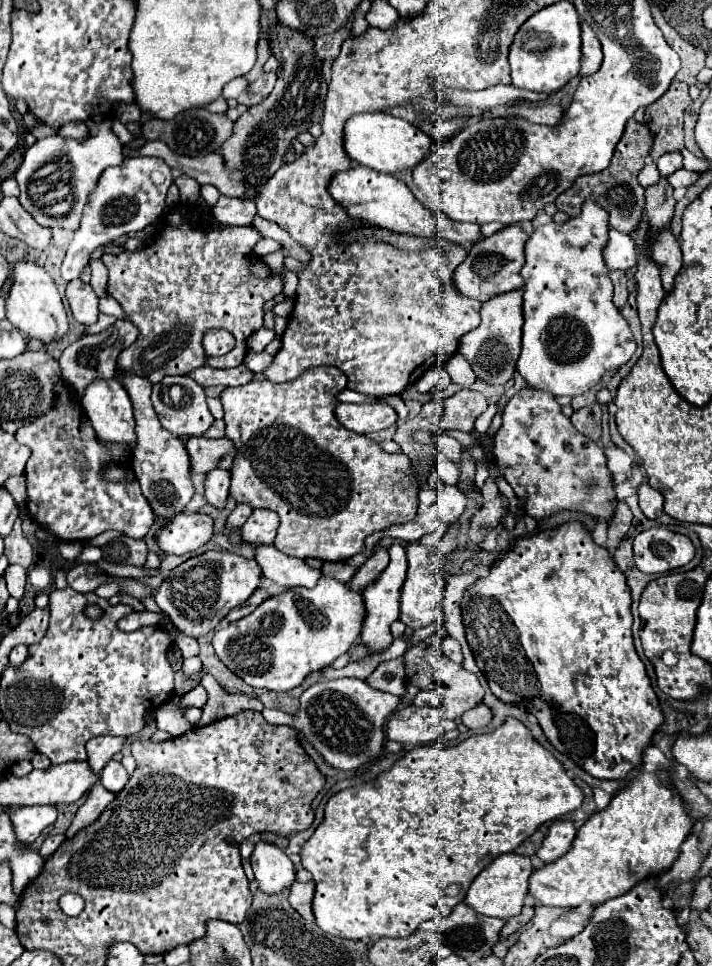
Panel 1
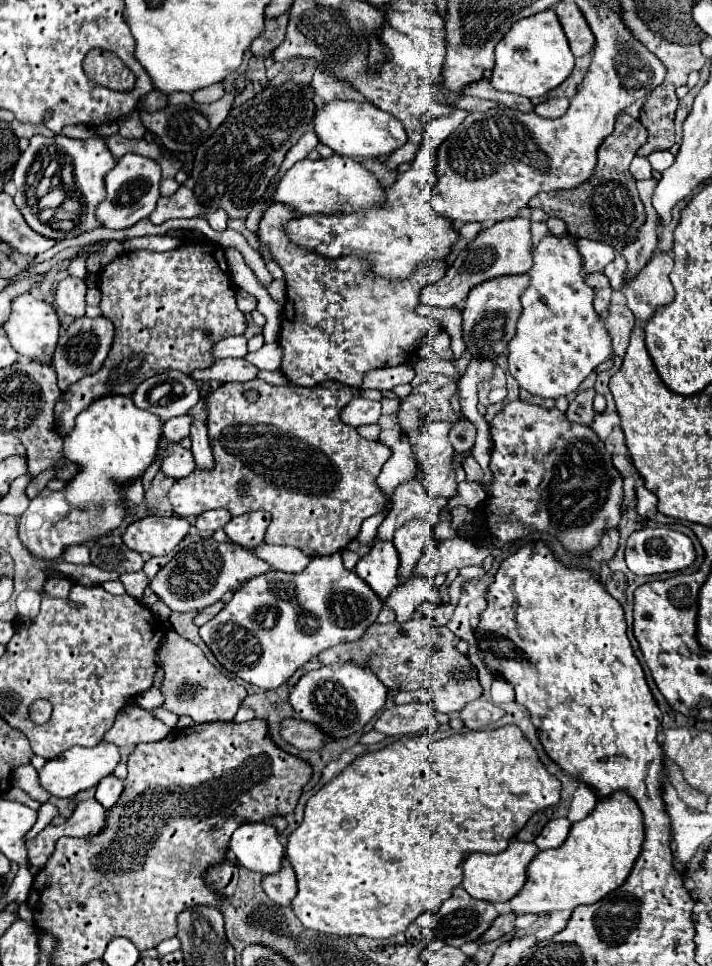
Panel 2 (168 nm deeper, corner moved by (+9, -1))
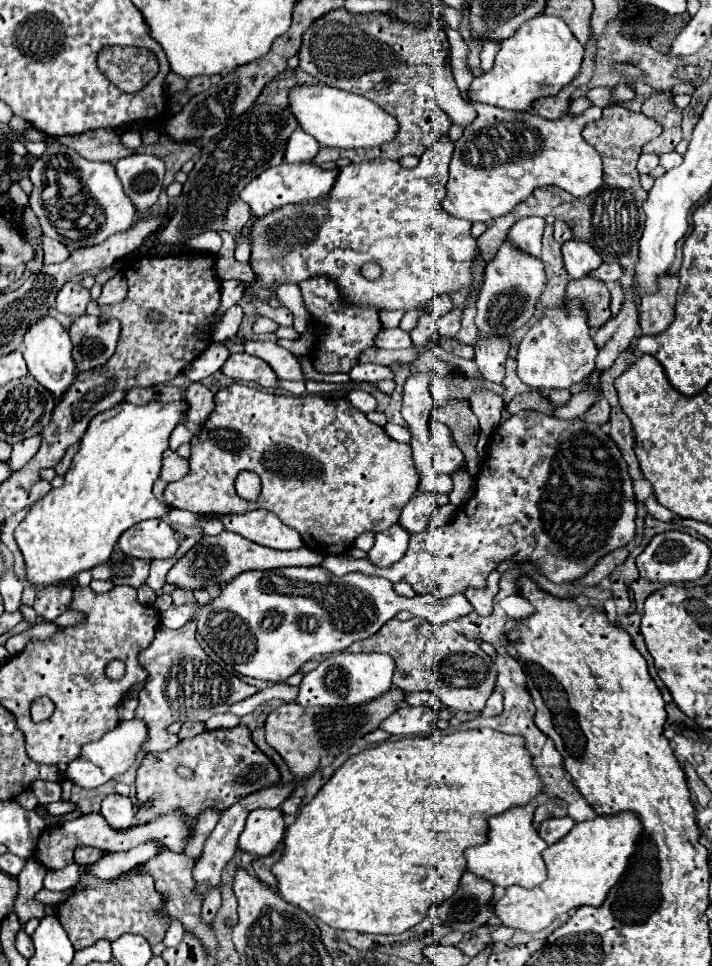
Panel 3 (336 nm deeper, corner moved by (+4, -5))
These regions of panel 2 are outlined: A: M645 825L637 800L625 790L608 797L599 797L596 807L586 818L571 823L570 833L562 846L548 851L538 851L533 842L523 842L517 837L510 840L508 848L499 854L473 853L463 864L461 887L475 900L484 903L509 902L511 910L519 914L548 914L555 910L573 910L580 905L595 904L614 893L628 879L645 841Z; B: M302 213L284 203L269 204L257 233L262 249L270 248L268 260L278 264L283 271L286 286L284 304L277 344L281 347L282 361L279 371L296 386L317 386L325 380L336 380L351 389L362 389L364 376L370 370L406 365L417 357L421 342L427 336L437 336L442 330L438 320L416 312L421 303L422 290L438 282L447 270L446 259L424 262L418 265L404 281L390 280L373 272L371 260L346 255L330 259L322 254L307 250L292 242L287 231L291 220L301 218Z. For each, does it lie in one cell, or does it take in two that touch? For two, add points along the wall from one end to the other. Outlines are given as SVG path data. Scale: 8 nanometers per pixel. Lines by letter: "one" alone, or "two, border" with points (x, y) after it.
A: two, border (539, 851), (526, 866), (526, 876), (523, 885), (509, 901)
B: one

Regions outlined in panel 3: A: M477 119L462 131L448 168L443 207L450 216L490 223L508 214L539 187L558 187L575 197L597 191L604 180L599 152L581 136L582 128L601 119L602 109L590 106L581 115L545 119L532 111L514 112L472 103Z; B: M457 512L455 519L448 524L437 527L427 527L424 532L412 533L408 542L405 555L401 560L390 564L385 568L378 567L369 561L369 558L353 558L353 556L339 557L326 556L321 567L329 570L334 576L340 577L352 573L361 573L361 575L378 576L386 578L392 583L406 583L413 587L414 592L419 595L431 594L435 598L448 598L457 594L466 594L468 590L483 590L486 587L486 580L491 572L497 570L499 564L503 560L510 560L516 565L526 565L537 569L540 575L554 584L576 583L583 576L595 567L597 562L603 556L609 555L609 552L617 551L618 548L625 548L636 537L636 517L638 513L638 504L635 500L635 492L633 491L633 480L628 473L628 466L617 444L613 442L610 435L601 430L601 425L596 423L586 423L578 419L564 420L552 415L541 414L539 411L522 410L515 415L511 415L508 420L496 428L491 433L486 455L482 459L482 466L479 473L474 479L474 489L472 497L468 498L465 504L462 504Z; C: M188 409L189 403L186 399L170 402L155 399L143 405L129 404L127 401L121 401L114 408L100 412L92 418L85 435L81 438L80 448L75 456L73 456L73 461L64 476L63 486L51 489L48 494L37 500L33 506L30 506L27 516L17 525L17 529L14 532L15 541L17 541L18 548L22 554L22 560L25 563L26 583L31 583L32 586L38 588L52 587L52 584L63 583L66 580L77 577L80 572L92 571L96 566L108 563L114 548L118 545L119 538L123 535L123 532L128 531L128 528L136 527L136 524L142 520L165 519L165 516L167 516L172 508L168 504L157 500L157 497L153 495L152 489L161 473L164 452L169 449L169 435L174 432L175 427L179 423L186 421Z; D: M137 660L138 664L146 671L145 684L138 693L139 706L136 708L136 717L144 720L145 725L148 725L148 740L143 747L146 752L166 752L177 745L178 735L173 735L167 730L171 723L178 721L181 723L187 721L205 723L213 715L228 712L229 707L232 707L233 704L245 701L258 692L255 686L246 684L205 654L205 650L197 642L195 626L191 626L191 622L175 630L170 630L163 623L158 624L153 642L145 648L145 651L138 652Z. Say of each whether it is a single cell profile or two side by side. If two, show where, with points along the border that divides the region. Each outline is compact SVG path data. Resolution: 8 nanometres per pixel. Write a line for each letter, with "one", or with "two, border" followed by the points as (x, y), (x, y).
A: one
B: one
C: one
D: one

